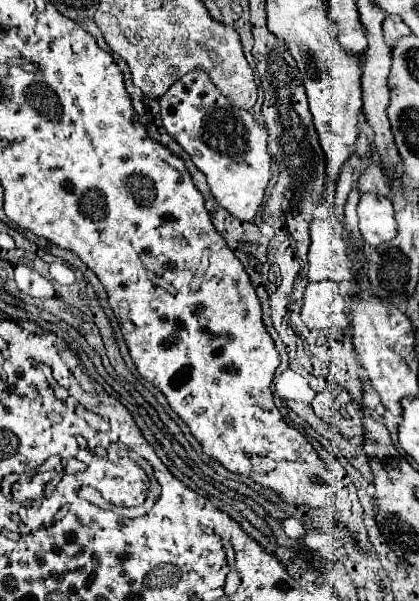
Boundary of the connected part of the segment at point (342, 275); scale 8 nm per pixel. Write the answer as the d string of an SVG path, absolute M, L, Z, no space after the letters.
M330 216L326 220L310 222L310 250L308 250L308 280L350 280L348 248L342 238L340 222Z

